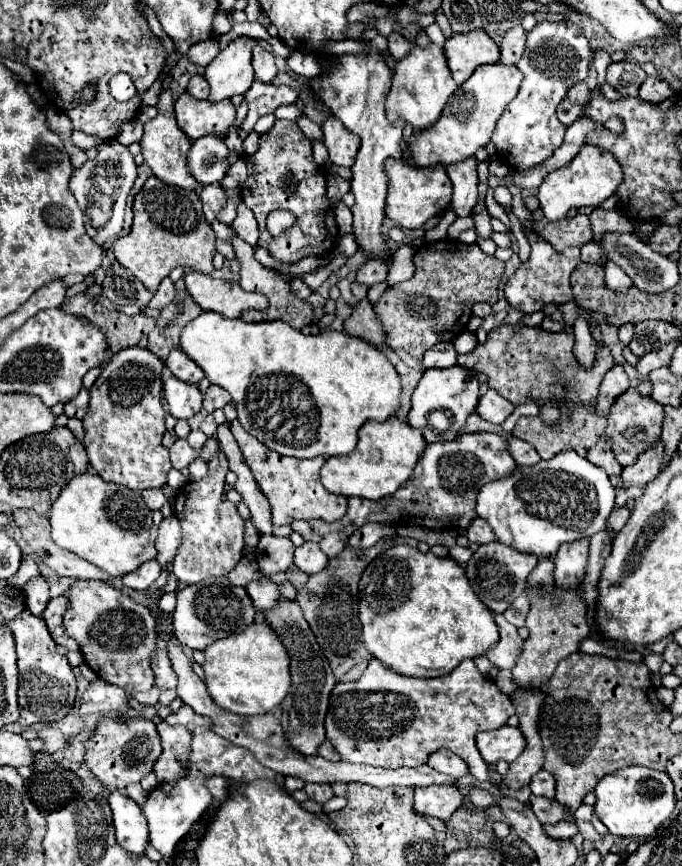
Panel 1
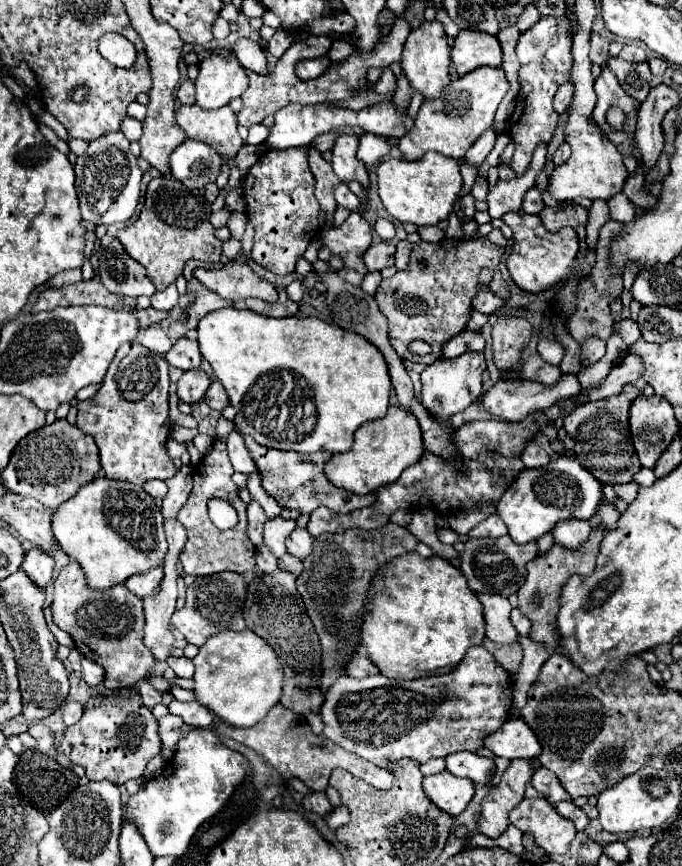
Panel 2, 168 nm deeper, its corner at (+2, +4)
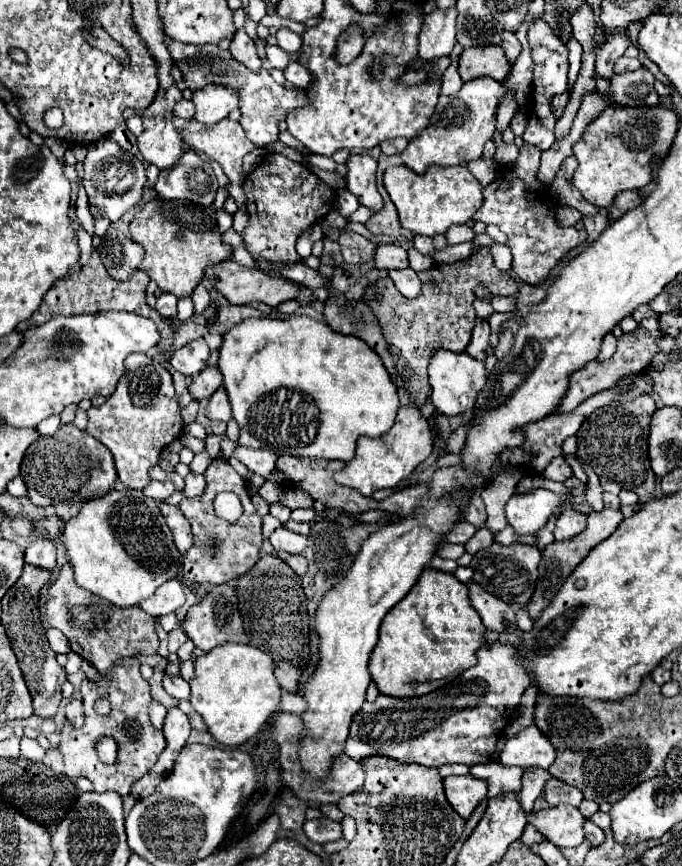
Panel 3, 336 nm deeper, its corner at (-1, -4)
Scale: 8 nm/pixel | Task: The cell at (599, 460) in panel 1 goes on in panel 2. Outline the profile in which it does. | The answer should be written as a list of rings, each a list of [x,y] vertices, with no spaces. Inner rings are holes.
[[[627,385],[621,395],[607,397],[597,403],[585,403],[579,409],[575,409],[571,415],[565,417],[563,429],[567,435],[575,441],[575,455],[579,463],[589,469],[593,477],[607,483],[629,483],[633,481],[633,475],[641,469],[639,457],[631,445],[631,433],[627,429],[629,421],[629,407],[635,397],[641,397],[643,391],[635,385]]]

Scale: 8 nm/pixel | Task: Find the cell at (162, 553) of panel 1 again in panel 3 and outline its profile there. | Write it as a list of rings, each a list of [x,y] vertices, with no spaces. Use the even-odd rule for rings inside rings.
[[[190,473],[190,475],[184,479],[184,489],[182,489],[182,493],[184,493],[186,499],[192,499],[192,497],[198,497],[198,495],[204,491],[204,487],[206,487],[204,477]]]

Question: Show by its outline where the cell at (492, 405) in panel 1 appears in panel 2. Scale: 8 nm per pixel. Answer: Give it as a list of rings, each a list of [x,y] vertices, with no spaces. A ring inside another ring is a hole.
[[[565,373],[555,385],[543,385],[535,383],[529,379],[509,379],[509,381],[499,381],[495,383],[485,395],[483,395],[483,407],[497,419],[503,421],[521,421],[533,411],[543,411],[551,405],[555,405],[563,397],[573,397],[581,391],[581,383],[575,373]]]

